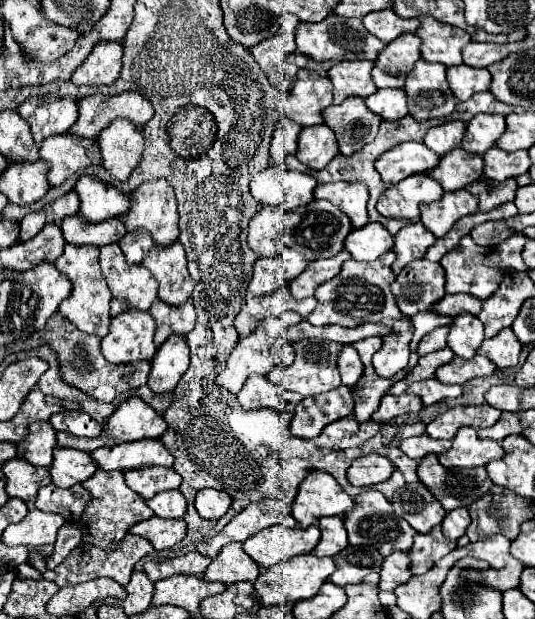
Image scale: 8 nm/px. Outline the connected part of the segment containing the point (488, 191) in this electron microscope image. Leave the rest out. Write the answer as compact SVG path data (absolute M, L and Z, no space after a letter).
M509 178L507 182L499 182L499 184L487 182L487 180L479 180L479 182L469 184L465 190L471 192L473 196L477 196L481 212L489 212L491 208L515 198L517 182L513 178Z

